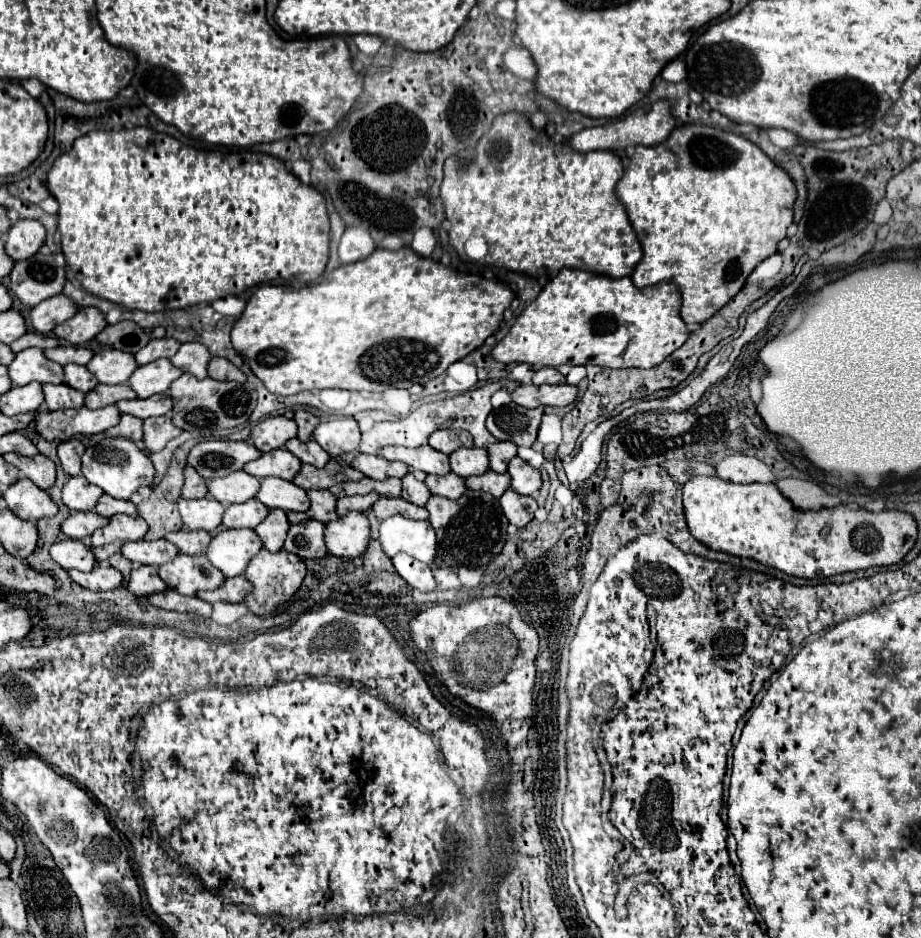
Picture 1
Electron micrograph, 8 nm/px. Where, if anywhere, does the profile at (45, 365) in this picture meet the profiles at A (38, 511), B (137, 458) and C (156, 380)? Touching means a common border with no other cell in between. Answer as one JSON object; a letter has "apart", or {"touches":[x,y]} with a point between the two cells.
{"A":"apart","B":"apart","C":"apart"}

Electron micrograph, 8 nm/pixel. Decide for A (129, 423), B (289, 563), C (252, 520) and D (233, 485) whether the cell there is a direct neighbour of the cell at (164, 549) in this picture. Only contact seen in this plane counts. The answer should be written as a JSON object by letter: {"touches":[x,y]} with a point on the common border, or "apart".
{"A":"apart","B":"apart","C":"apart","D":"apart"}

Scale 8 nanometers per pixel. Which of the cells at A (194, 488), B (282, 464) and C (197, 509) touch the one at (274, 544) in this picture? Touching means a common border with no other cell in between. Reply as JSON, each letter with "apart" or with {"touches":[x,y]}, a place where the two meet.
{"A":"apart","B":"apart","C":"apart"}

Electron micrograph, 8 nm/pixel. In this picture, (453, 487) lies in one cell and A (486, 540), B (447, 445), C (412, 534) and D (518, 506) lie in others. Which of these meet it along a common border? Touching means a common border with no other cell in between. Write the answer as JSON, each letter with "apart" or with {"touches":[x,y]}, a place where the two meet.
{"A":{"touches":[449,497]},"B":"apart","C":"apart","D":"apart"}

